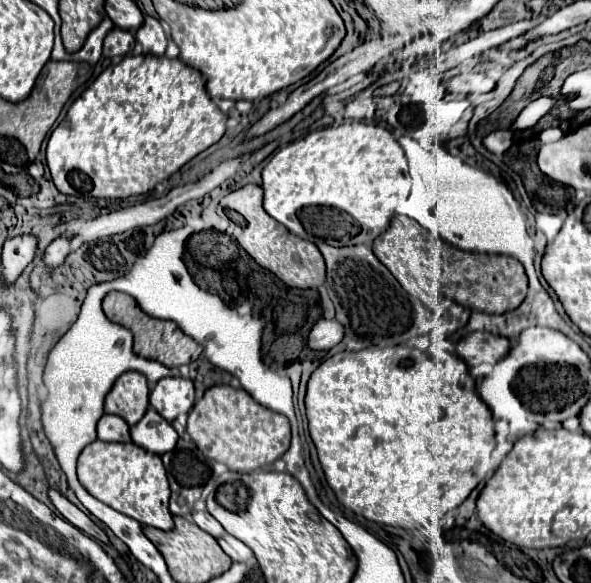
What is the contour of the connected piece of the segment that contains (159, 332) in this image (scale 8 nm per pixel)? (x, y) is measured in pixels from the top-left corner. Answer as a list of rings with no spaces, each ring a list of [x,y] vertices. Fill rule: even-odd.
[[[111,291],[105,299],[103,299],[103,311],[107,317],[111,317],[111,321],[127,327],[133,331],[135,343],[133,343],[133,351],[141,357],[147,359],[157,359],[159,363],[175,369],[181,367],[185,363],[193,363],[201,353],[203,347],[199,343],[195,343],[191,337],[187,337],[173,321],[163,321],[163,319],[155,319],[151,315],[147,315],[145,311],[141,311],[141,307],[137,305],[137,301],[131,295],[119,293],[119,291]]]

